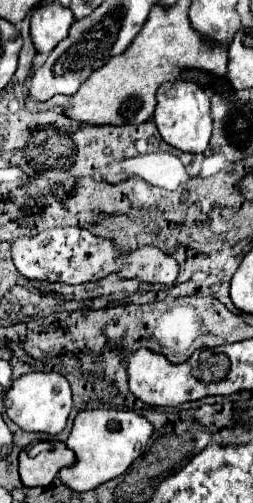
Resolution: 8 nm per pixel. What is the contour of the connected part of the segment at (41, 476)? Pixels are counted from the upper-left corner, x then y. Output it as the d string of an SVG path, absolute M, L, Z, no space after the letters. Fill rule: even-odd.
M52 442L50 450L44 450L36 456L30 456L26 450L20 452L18 470L24 486L48 486L60 468L74 464L74 452L64 446L64 442Z

